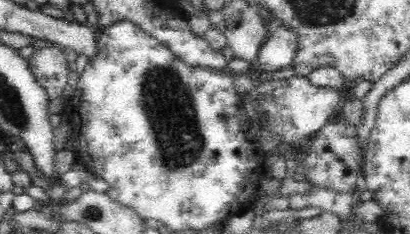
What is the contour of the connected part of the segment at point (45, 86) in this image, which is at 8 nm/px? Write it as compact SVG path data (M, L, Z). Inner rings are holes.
M60 47L37 48L23 61L36 84L46 94L48 104L58 100L67 85L67 75L72 67Z

